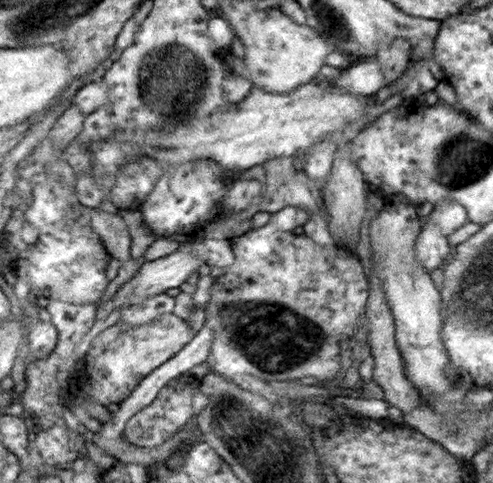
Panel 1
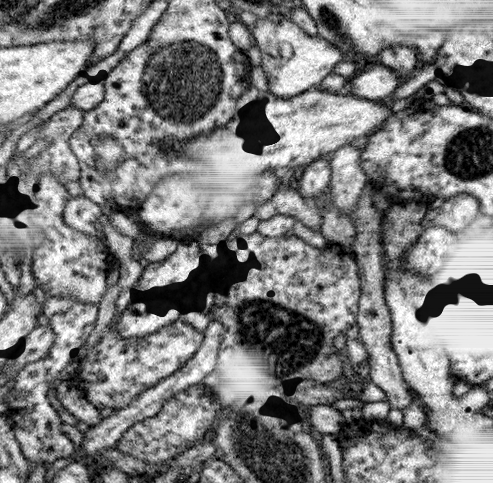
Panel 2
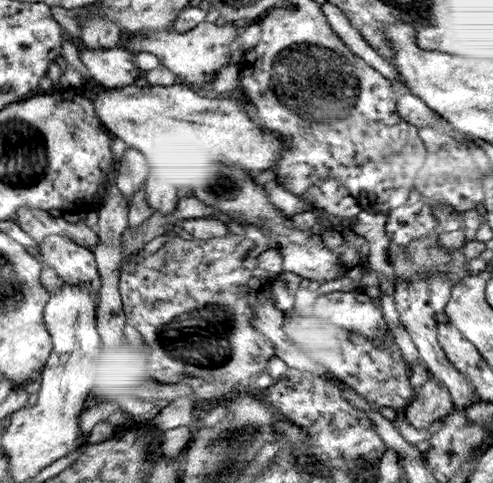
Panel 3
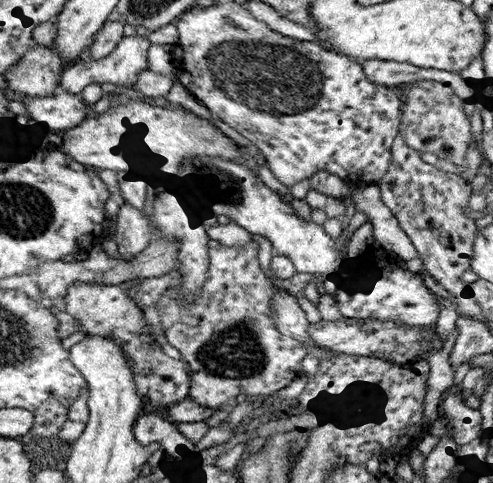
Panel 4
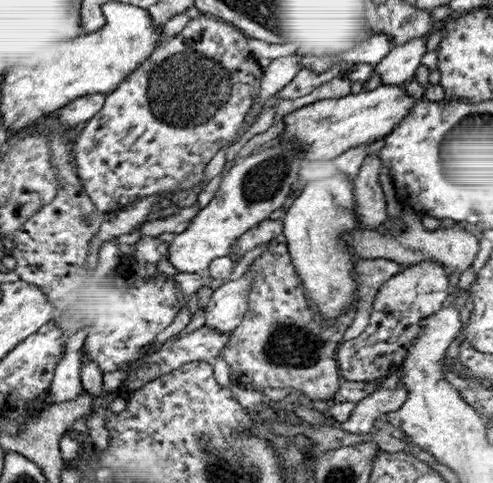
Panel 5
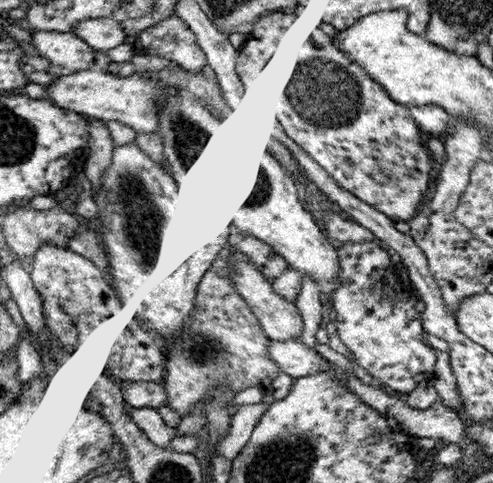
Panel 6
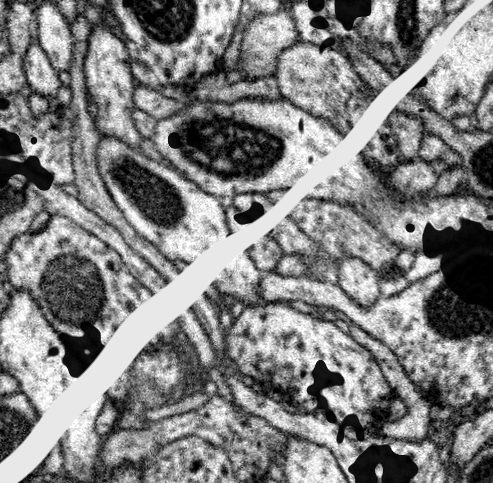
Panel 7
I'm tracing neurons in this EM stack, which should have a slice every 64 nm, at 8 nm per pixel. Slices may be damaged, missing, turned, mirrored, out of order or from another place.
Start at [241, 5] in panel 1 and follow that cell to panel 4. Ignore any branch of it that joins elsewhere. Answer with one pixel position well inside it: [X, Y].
[130, 55]

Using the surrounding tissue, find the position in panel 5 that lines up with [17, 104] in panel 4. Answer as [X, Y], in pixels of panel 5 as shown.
[423, 45]

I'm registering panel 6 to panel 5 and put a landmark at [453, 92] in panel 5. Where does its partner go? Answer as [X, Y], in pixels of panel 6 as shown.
[16, 87]

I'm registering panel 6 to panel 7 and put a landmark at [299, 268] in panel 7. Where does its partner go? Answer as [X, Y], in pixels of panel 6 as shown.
[286, 303]

